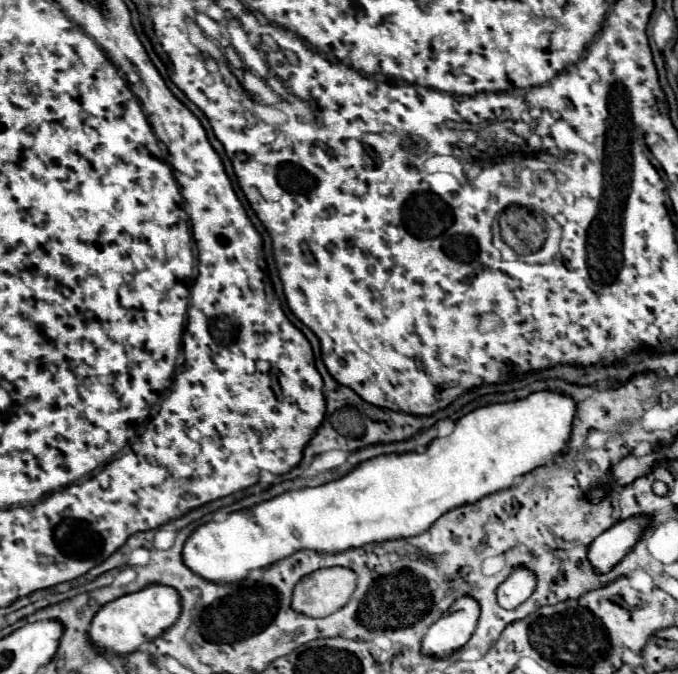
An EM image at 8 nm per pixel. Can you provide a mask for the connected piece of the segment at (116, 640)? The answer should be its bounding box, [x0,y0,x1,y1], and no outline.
[89,584,181,654]

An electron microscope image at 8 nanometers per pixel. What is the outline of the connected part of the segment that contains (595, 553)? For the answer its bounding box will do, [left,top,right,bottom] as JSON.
[589,518,647,570]

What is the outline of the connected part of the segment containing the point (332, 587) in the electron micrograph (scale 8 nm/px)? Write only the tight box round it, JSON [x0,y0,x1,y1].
[293,568,357,618]

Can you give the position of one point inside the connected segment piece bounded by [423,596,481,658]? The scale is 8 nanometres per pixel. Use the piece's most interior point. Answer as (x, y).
(454, 628)

